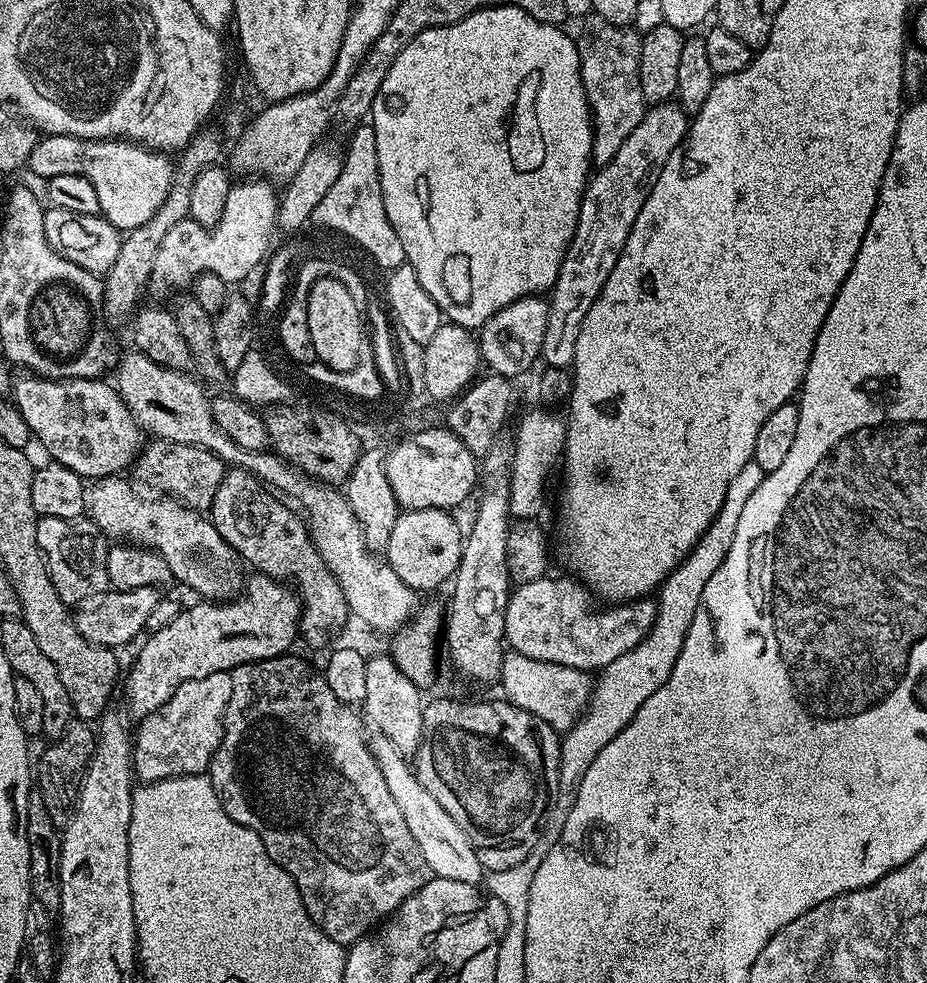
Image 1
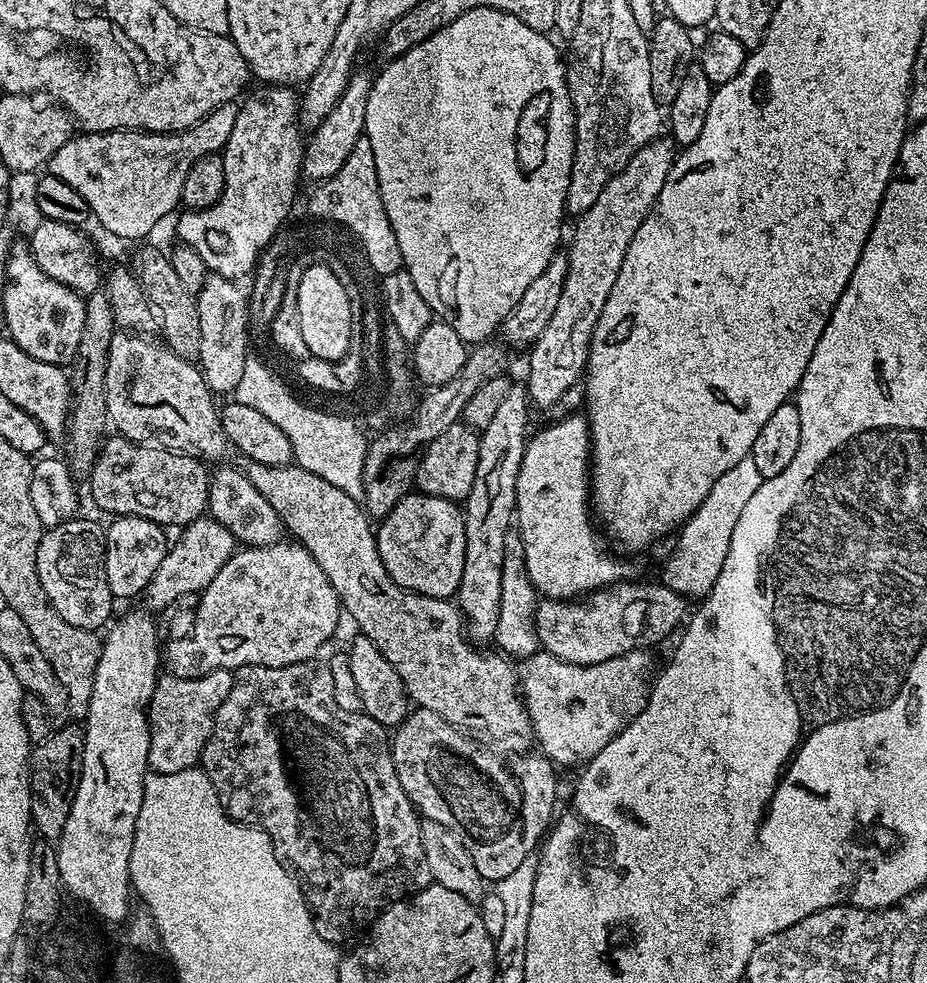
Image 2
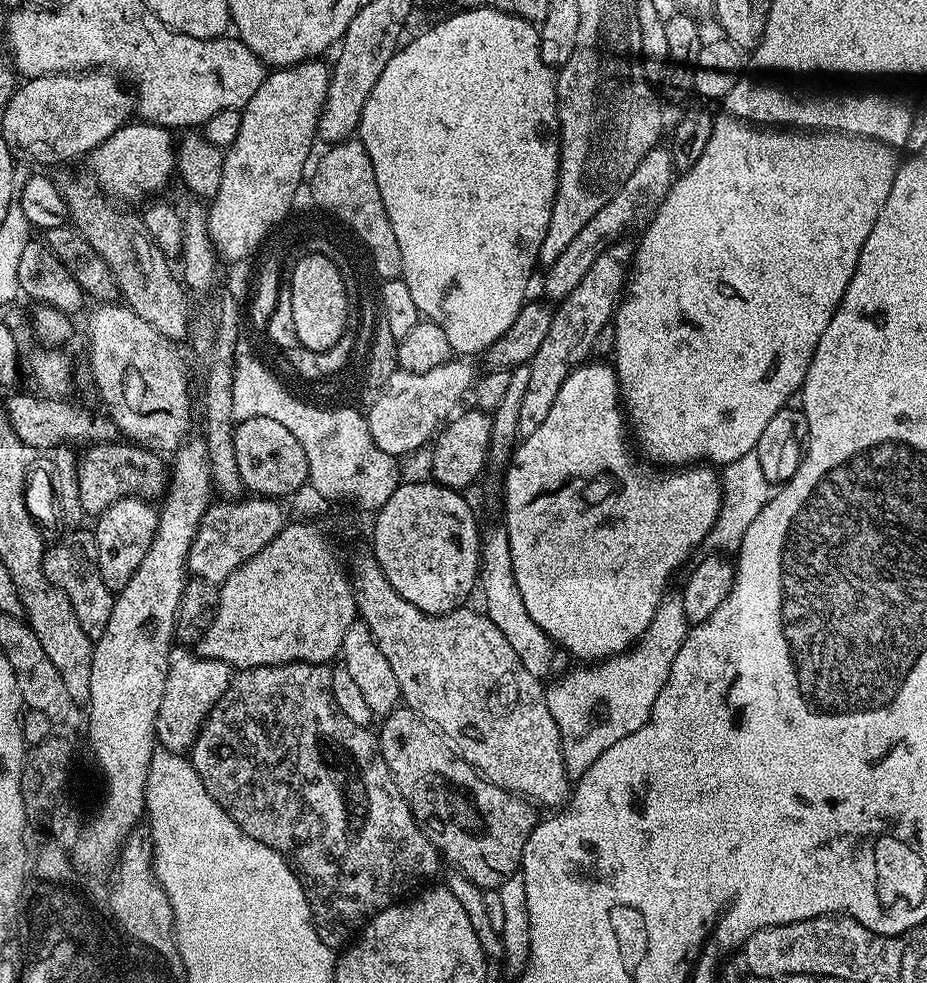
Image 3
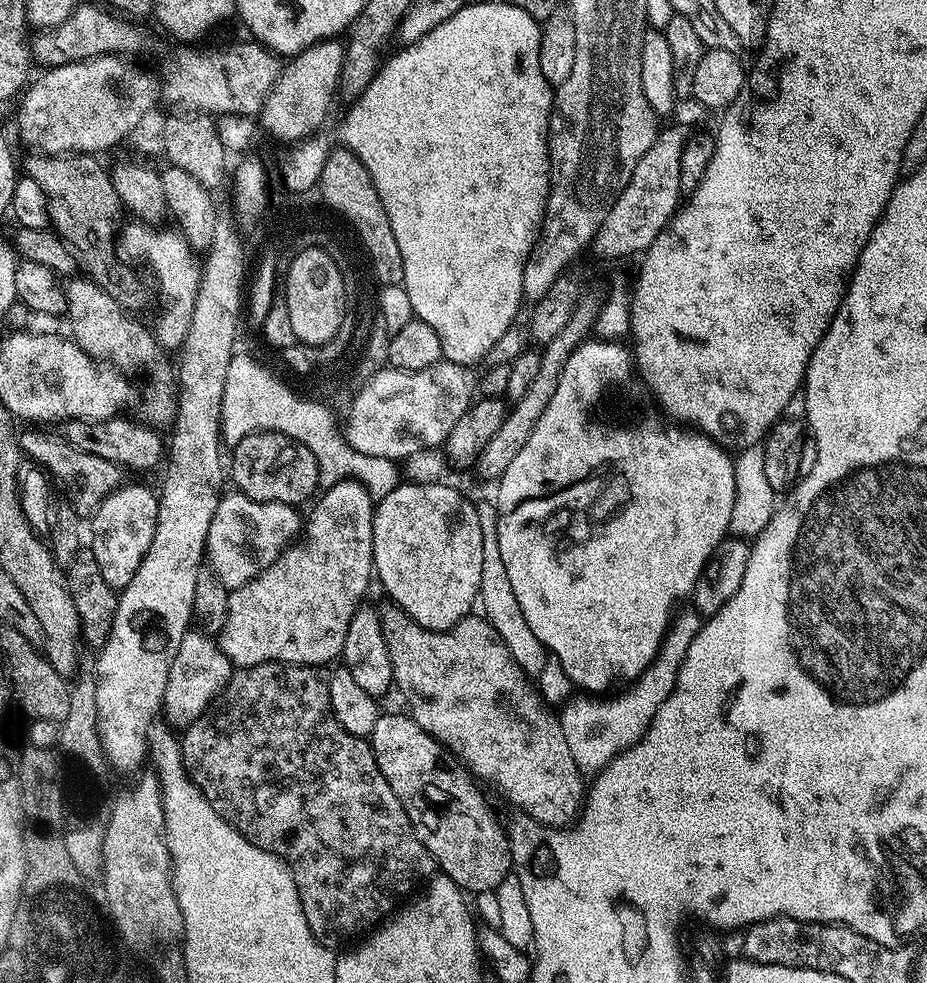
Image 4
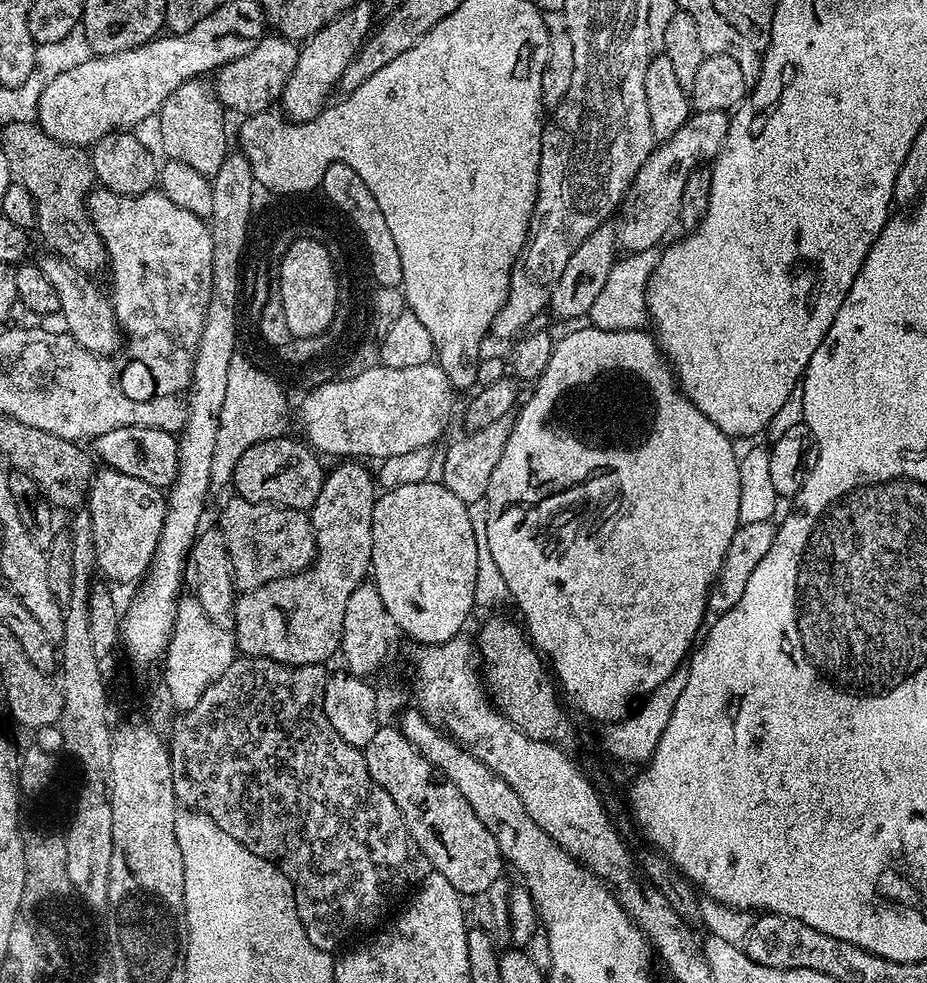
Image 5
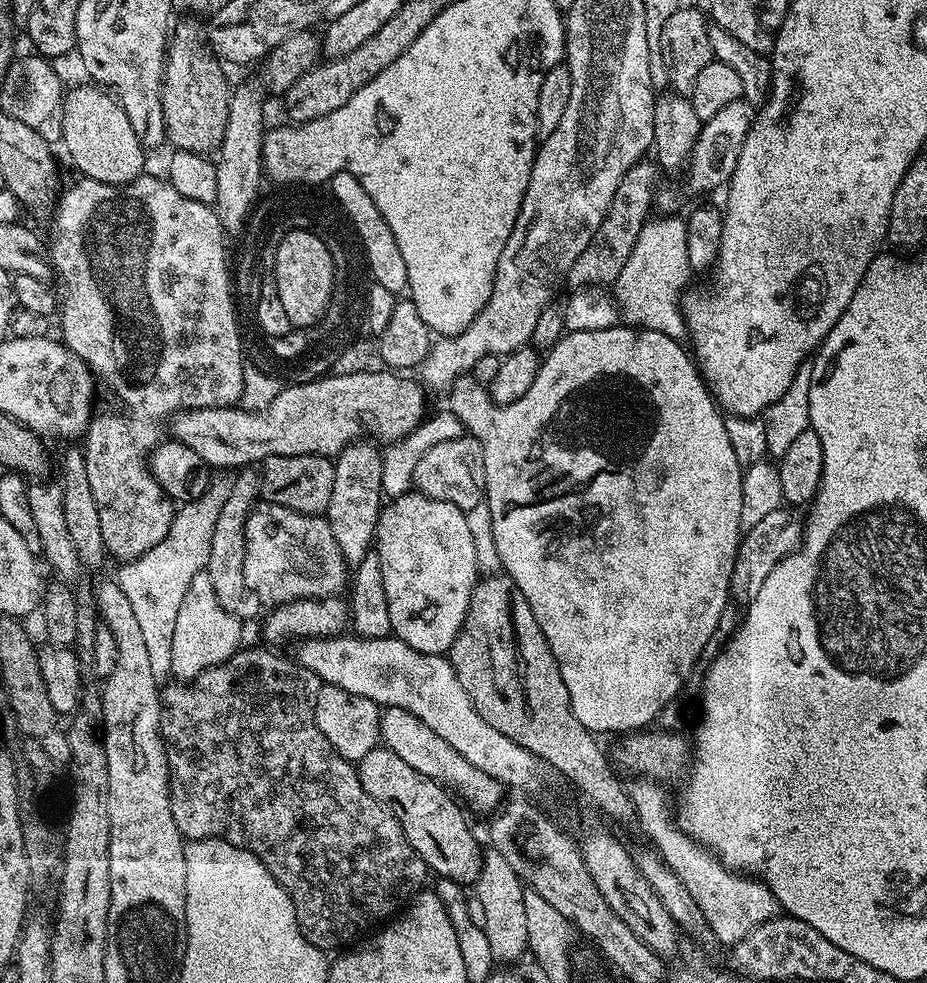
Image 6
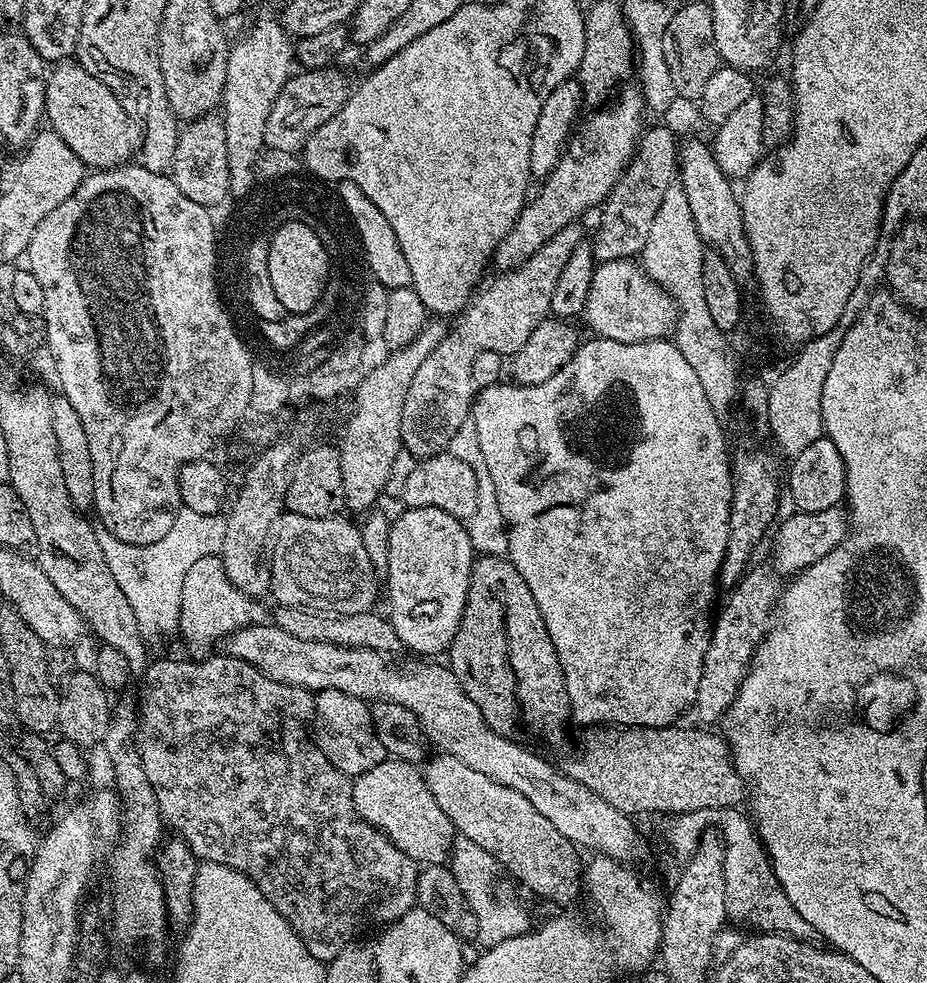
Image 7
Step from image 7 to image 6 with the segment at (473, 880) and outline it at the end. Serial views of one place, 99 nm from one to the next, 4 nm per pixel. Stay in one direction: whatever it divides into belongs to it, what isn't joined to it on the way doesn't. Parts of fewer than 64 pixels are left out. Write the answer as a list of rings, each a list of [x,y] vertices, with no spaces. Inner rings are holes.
[[[489,849],[481,859],[479,878],[474,885],[474,897],[480,900],[485,911],[484,933],[490,945],[493,961],[510,962],[527,951],[527,925],[524,911],[523,881],[496,849]]]

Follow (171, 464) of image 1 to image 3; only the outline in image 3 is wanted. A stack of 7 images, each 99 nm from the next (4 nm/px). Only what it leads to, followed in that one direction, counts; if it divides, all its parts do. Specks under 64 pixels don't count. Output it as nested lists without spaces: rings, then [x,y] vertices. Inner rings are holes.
[[[131,442],[120,443],[91,445],[85,451],[88,453],[79,457],[78,494],[85,513],[89,517],[99,516],[111,504],[127,496],[136,496],[140,500],[156,502],[168,490],[170,468],[163,455],[153,452],[151,448]]]

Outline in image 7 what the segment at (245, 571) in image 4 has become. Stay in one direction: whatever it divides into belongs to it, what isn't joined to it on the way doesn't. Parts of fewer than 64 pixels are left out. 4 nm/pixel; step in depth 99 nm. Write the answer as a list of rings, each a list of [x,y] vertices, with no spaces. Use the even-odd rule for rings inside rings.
[[[289,511],[281,515],[270,544],[270,596],[272,592],[277,605],[313,608],[338,616],[366,612],[375,605],[378,573],[370,566],[359,527],[342,517],[306,518]]]

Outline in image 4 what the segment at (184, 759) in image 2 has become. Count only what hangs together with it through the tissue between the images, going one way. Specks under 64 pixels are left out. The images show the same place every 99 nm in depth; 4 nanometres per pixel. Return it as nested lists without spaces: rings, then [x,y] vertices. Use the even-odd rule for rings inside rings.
[[[203,630],[188,631],[182,638],[182,646],[178,646],[178,654],[174,654],[164,691],[162,712],[173,729],[183,730],[203,716],[209,704],[228,685],[233,671],[232,661],[209,633]]]

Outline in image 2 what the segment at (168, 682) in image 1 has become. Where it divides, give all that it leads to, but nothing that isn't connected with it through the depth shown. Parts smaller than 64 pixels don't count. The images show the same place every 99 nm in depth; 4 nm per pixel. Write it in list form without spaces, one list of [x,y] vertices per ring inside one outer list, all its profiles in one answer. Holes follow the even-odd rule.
[[[281,542],[254,548],[241,547],[232,553],[214,574],[214,582],[199,593],[194,630],[186,638],[167,641],[162,660],[167,671],[182,678],[198,678],[219,668],[235,670],[243,664],[258,666],[290,666],[294,662],[315,660],[321,654],[320,647],[336,632],[342,617],[342,605],[330,578],[322,574],[322,566],[299,542]]]

